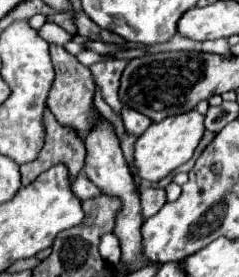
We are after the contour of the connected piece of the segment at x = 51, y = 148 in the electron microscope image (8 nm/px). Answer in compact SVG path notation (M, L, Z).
M49 106L47 114L43 114L43 126L47 126L47 134L39 158L35 158L35 162L27 162L27 166L21 166L23 186L33 182L41 172L49 170L55 162L63 162L69 168L71 180L75 180L75 176L83 168L85 140L77 134L77 130L59 124L59 120L49 112Z

